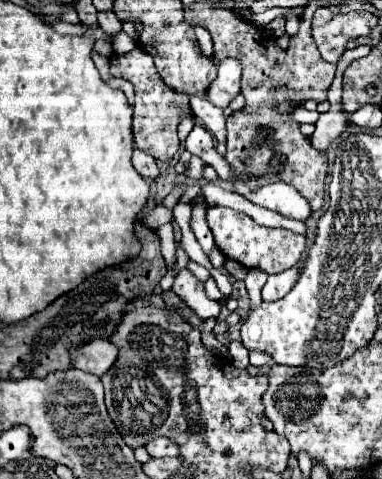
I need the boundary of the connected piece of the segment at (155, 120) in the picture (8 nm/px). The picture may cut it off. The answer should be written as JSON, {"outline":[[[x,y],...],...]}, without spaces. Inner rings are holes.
{"outline":[[[134,49],[130,53],[118,55],[114,53],[110,57],[110,73],[114,77],[122,77],[128,79],[134,85],[136,91],[136,103],[134,103],[134,143],[146,151],[148,155],[152,155],[158,161],[170,161],[176,151],[179,150],[180,140],[178,137],[178,123],[188,117],[192,119],[194,113],[188,105],[188,95],[186,93],[178,93],[174,89],[170,89],[162,77],[158,75],[158,69],[154,65],[154,59],[150,57],[150,53],[146,53],[144,49]]]}

